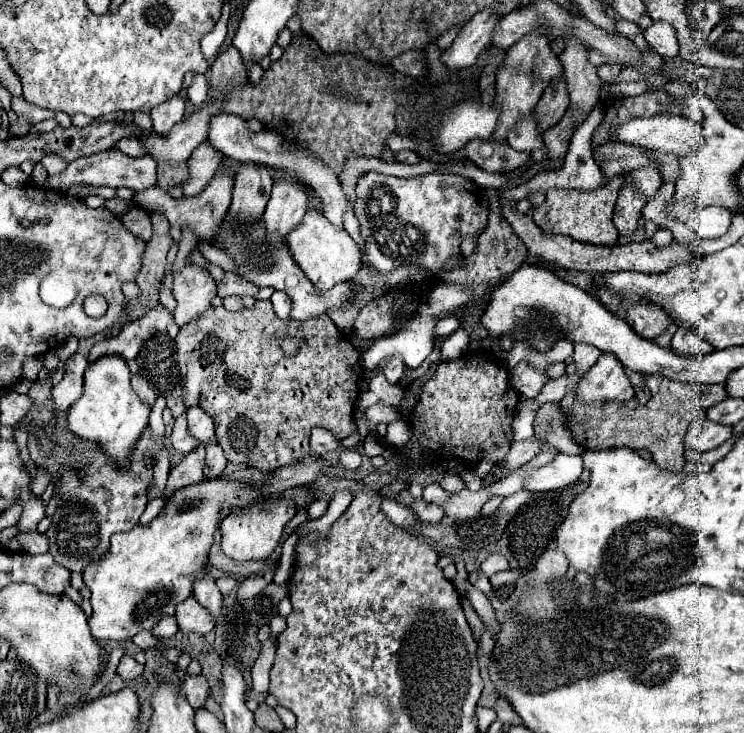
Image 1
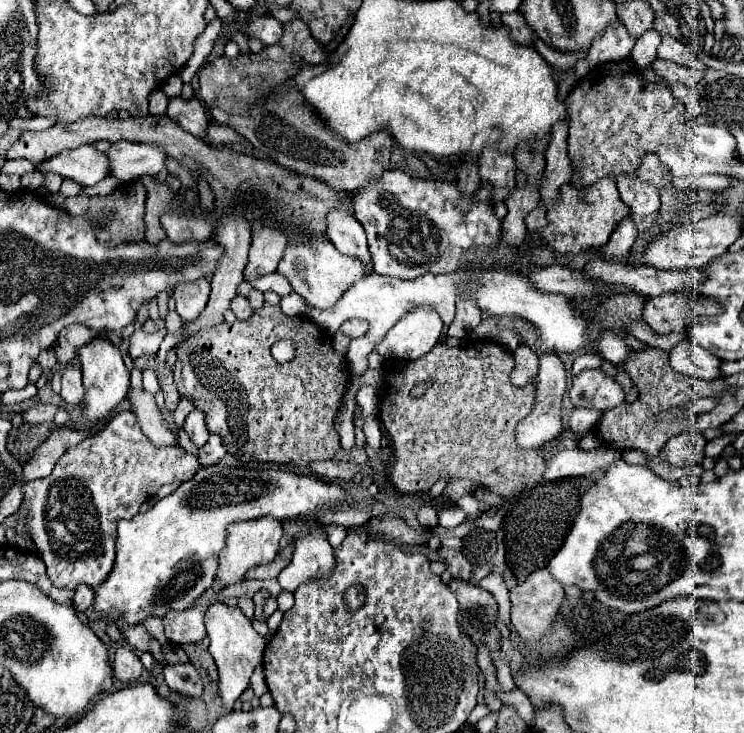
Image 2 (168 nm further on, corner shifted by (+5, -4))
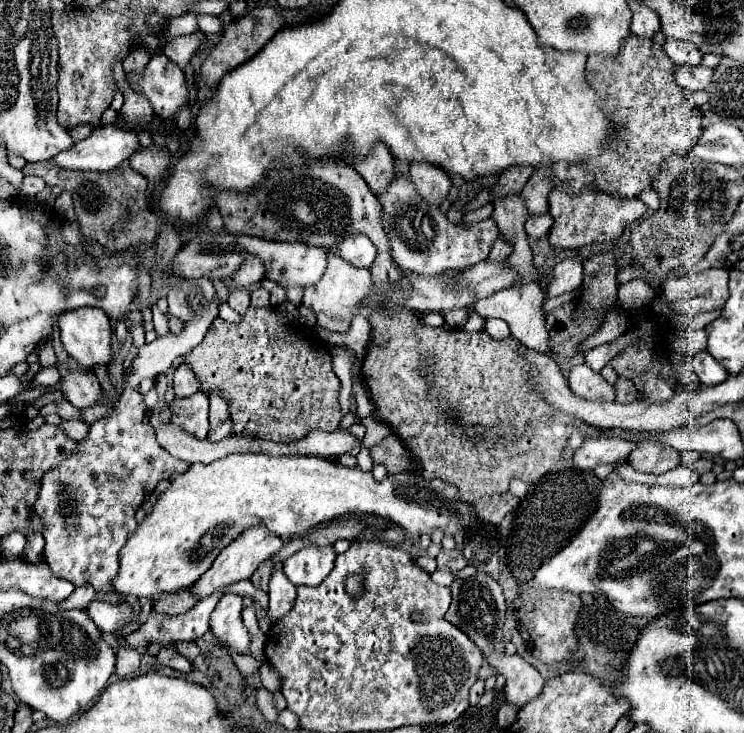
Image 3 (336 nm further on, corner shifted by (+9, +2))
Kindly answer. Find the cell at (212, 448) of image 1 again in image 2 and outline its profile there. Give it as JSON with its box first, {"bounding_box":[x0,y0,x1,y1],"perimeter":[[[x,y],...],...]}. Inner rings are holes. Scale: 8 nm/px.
{"bounding_box":[199,435,227,467],"perimeter":[[[211,435],[209,441],[203,445],[203,449],[199,449],[199,463],[201,463],[201,467],[217,465],[225,457],[225,453],[227,451],[225,451],[221,439],[217,435]]]}

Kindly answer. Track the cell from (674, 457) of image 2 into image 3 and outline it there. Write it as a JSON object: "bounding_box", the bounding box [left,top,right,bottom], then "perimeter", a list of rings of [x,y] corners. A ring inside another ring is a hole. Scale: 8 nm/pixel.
{"bounding_box":[629,441,679,475],"perimeter":[[[661,441],[639,443],[635,451],[629,453],[629,465],[641,473],[661,475],[679,465],[679,451],[671,449]]]}

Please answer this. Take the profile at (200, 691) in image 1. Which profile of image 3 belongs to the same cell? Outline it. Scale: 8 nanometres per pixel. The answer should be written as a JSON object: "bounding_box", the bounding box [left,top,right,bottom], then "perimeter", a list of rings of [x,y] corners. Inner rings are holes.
{"bounding_box":[157,645,191,673],"perimeter":[[[167,645],[167,647],[161,647],[161,651],[157,653],[157,661],[161,665],[167,665],[171,669],[177,669],[181,673],[189,673],[191,671],[191,663],[177,653],[177,649],[173,645]]]}

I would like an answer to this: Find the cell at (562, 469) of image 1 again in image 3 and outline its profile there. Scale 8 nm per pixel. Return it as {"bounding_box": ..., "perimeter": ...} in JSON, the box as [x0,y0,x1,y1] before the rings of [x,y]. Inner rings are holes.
{"bounding_box":[573,437,635,471],"perimeter":[[[597,437],[597,439],[585,439],[581,449],[573,453],[573,463],[579,469],[591,471],[595,465],[601,463],[619,463],[627,461],[627,455],[635,449],[633,441],[627,439],[615,439],[615,437]]]}

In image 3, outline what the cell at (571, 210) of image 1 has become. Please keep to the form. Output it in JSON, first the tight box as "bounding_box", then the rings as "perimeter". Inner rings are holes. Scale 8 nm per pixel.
{"bounding_box":[549,189,647,249],"perimeter":[[[553,189],[549,195],[549,213],[553,217],[553,227],[549,233],[549,241],[559,249],[579,249],[591,243],[613,243],[623,231],[643,217],[647,205],[639,199],[621,199],[615,195],[599,193],[595,189],[587,189],[579,195],[569,195],[561,189]]]}

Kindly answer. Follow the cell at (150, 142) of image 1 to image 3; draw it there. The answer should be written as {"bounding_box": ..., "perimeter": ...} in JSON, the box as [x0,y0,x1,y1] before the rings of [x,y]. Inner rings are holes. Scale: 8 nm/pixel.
{"bounding_box":[51,125,139,171],"perimeter":[[[115,125],[95,127],[91,135],[77,141],[71,149],[51,159],[53,165],[63,169],[81,171],[111,171],[119,167],[139,149],[137,133],[131,129],[115,129]]]}

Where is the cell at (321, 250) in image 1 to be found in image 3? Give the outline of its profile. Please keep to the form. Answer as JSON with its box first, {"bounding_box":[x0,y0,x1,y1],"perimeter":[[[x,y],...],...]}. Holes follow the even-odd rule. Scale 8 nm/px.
{"bounding_box":[303,251,373,321],"perimeter":[[[329,251],[327,271],[325,271],[325,275],[321,277],[321,281],[315,287],[305,289],[303,305],[313,309],[315,313],[327,313],[329,317],[339,317],[343,321],[351,321],[361,311],[363,301],[369,295],[371,287],[373,287],[371,273],[367,269],[353,267],[347,261],[343,261],[335,251]]]}

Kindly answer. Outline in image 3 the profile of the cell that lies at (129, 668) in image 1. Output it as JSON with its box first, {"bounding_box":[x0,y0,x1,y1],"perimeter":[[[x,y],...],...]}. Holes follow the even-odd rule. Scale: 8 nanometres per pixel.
{"bounding_box":[115,647,141,679],"perimeter":[[[121,647],[117,651],[117,665],[115,665],[117,677],[125,679],[125,677],[133,675],[137,671],[137,667],[139,667],[139,661],[141,661],[141,657],[139,657],[139,653],[135,649]]]}

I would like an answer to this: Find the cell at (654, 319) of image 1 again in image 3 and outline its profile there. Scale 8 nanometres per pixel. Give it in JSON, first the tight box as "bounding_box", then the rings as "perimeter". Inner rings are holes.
{"bounding_box":[661,269,727,315],"perimeter":[[[727,269],[687,271],[681,277],[667,279],[661,285],[661,297],[681,315],[699,315],[725,305],[727,291]]]}

